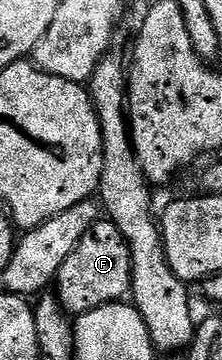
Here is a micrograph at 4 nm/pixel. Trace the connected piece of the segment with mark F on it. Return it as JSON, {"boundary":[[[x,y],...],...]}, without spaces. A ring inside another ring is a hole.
{"boundary":[[[108,218],[98,219],[93,231],[87,233],[71,250],[67,262],[55,281],[55,295],[70,317],[76,318],[104,304],[116,304],[130,295],[133,287],[133,267],[129,243]]]}

